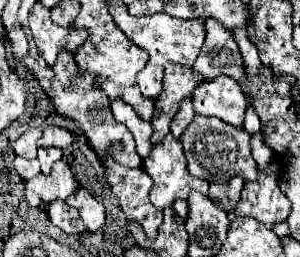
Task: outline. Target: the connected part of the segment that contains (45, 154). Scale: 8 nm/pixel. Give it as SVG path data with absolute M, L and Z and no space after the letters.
M48 147L48 149L38 149L38 161L42 165L42 173L50 173L52 163L56 163L58 159L62 159L62 149L58 147Z

